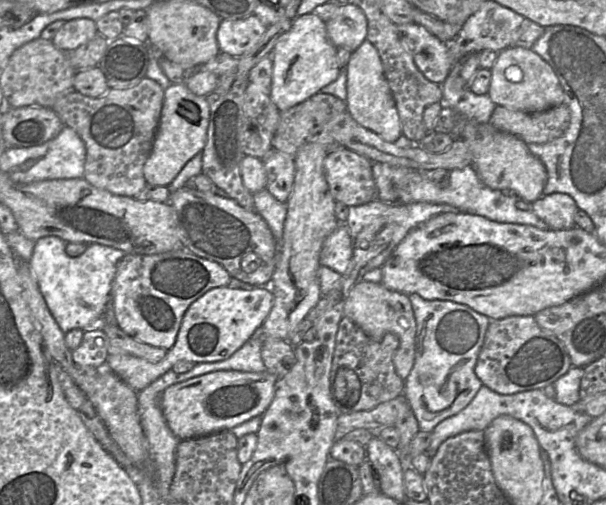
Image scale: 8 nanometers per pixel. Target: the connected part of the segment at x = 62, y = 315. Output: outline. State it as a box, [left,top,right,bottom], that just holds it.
[28,236,125,334]

